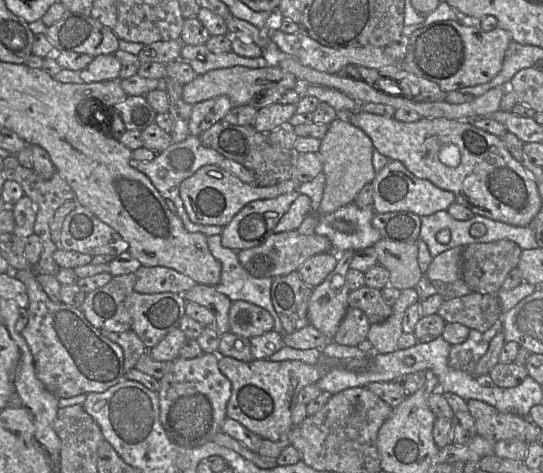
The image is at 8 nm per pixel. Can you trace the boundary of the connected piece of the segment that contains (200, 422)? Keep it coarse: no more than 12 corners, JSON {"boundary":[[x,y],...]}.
{"boundary":[[217,353],[170,362],[160,419],[179,446],[213,442],[232,384]]}

